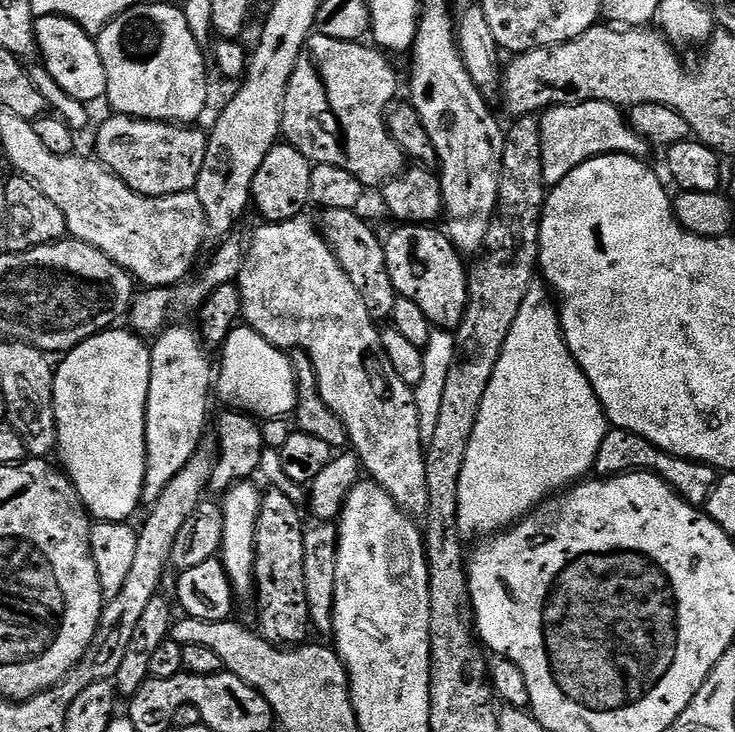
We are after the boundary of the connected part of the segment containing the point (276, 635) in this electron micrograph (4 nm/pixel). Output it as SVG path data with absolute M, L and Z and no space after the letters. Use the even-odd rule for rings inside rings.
M269 487L260 497L260 513L256 527L256 562L254 574L256 586L254 601L260 611L258 631L264 639L281 646L299 646L309 639L310 621L308 619L308 599L306 598L306 546L304 529L306 520L300 517L301 505L296 504L282 490Z

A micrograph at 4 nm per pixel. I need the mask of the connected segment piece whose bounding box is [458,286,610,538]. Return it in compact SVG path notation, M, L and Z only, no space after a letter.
M533 286L526 298L522 298L518 318L514 318L514 326L506 334L498 366L494 366L494 378L490 378L490 386L486 386L486 395L482 397L474 434L470 434L470 450L466 450L466 462L458 482L461 532L484 538L505 531L548 497L583 481L596 467L598 446L602 446L609 427L598 394L566 346L564 333L560 331L560 313L549 289Z

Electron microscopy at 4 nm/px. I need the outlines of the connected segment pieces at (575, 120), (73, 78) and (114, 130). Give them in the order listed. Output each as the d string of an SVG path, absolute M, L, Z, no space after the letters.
M591 100L581 104L557 104L539 117L542 130L542 174L545 185L562 182L570 170L595 156L620 152L624 156L647 157L650 145L632 129L625 113L615 104Z
M36 16L36 50L51 78L70 97L87 106L107 97L106 66L102 66L102 54L98 54L93 33L86 31L72 16Z
M115 114L109 115L109 120L101 126L96 132L96 152L95 159L101 164L105 164L112 173L122 182L126 182L126 186L130 186L130 190L134 190L139 196L173 196L174 194L182 194L183 192L193 191L198 182L198 174L202 174L202 162L206 162L206 146L208 145L208 132L202 130L199 132L199 127L196 126L181 126L178 124L167 124L164 120L139 120L133 116L118 116Z

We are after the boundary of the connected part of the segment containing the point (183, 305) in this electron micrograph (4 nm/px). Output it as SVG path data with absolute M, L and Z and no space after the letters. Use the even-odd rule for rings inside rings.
M235 236L229 237L223 241L224 244L216 252L216 257L205 268L204 277L201 280L196 280L193 284L185 283L183 286L169 286L167 288L149 288L145 287L143 291L133 300L130 309L130 324L131 331L139 334L144 338L155 338L169 327L170 322L179 312L195 313L197 309L203 305L208 299L209 294L218 286L223 284L231 284L237 281L241 271L244 268L244 263L247 260L247 249ZM185 287L185 288L184 288ZM149 336L149 337L148 337Z

